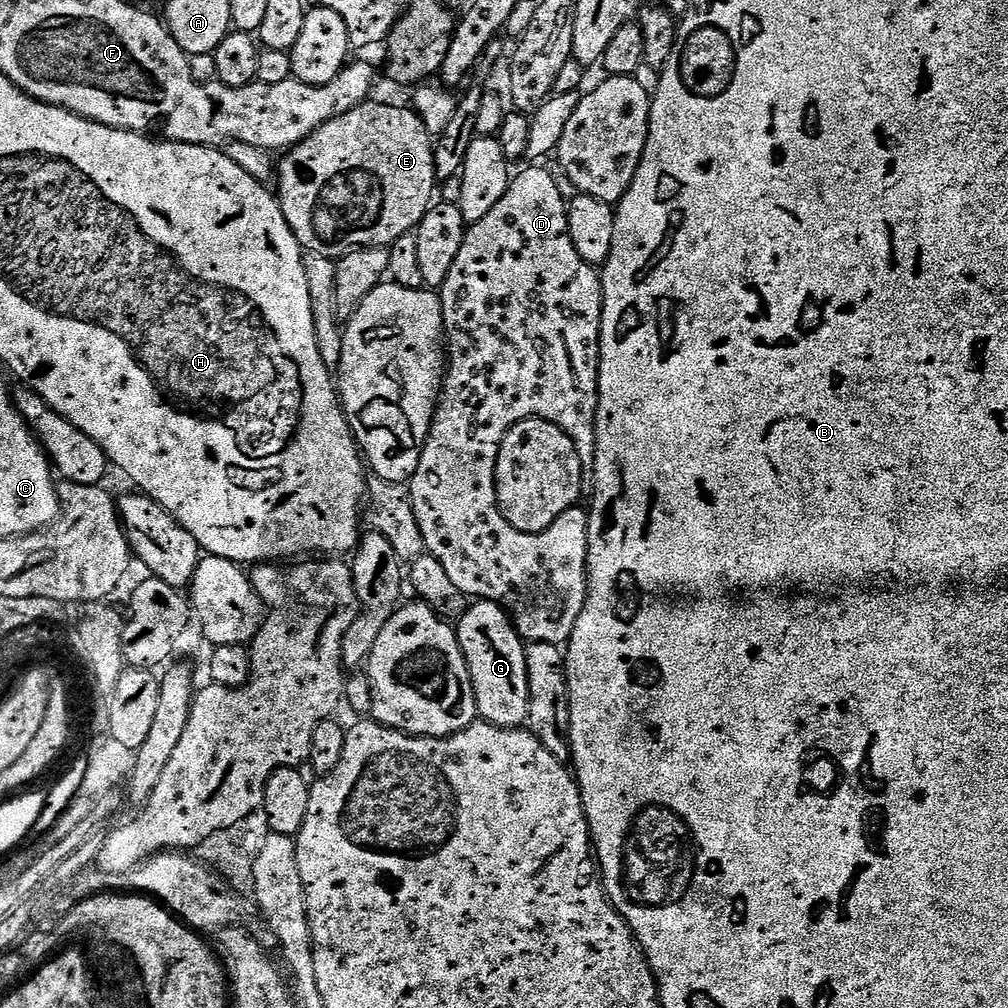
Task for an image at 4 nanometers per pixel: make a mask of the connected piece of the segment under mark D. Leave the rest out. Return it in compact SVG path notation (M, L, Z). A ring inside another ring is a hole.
M528 168L520 177L513 179L509 183L506 194L498 202L498 206L494 206L494 210L490 210L490 214L486 214L486 218L482 218L477 224L471 225L465 231L464 241L462 242L462 250L458 250L458 258L454 258L454 266L450 266L450 274L446 278L446 282L438 290L440 298L440 305L444 311L444 335L446 337L446 375L444 377L444 386L440 394L440 399L436 405L436 414L432 418L432 428L428 432L428 440L424 443L424 449L420 455L418 462L418 470L412 475L410 481L410 501L412 503L413 513L416 515L418 526L421 528L422 538L424 539L424 546L427 555L437 559L438 562L446 568L446 573L450 574L451 581L458 586L458 590L464 592L468 598L479 598L480 600L492 600L495 604L500 605L505 612L508 613L513 624L516 625L516 631L520 633L521 637L528 642L546 642L547 644L558 644L561 646L567 645L568 640L572 637L572 631L576 629L578 618L584 609L584 603L588 597L588 516L585 513L573 511L571 514L565 515L562 520L562 526L555 529L554 534L532 535L530 533L523 533L521 530L516 530L503 517L502 510L499 508L496 501L496 463L499 458L500 444L503 442L504 436L516 423L522 422L524 419L546 419L552 423L556 423L558 427L564 428L568 433L588 432L591 433L594 428L594 421L596 419L596 411L600 405L600 331L602 330L602 318L604 317L604 285L602 283L602 276L593 265L587 264L582 258L582 254L578 254L578 250L574 246L574 242L570 238L570 230L568 229L568 205L569 201L564 200L564 196L560 193L560 188L556 185L556 180L544 168Z

